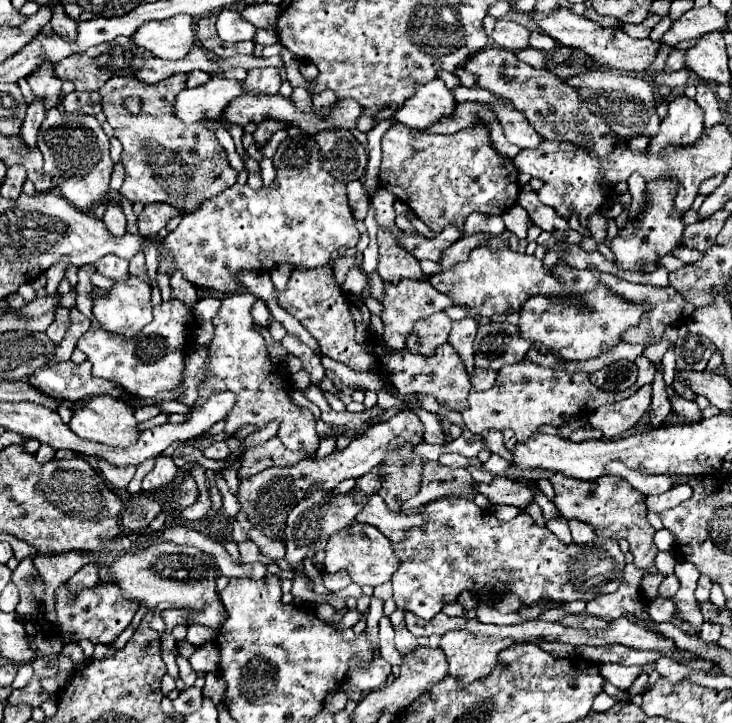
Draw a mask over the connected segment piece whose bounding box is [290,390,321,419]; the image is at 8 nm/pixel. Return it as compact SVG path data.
M293 390L291 392L290 398L292 398L292 402L294 402L294 404L297 406L305 407L312 411L316 419L320 418L320 409L314 403L309 401L300 391Z

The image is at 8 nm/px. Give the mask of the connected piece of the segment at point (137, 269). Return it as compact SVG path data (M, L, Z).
M136 254L132 260L130 260L130 274L132 276L144 276L144 282L150 284L150 278L146 274L146 266L144 266L144 254Z

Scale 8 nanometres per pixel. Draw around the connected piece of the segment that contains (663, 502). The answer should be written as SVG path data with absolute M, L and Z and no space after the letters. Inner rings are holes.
M680 484L680 486L674 486L670 492L666 494L660 494L660 496L648 496L646 498L646 506L648 510L652 512L662 512L662 510L668 510L668 508L674 508L678 506L680 502L688 500L692 496L692 488L688 484Z

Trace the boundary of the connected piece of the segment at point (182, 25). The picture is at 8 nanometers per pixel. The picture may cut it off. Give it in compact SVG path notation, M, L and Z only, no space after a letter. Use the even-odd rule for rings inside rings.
M186 14L160 22L144 22L130 36L130 42L134 46L148 50L152 56L162 60L184 58L194 46L194 40L194 20Z

